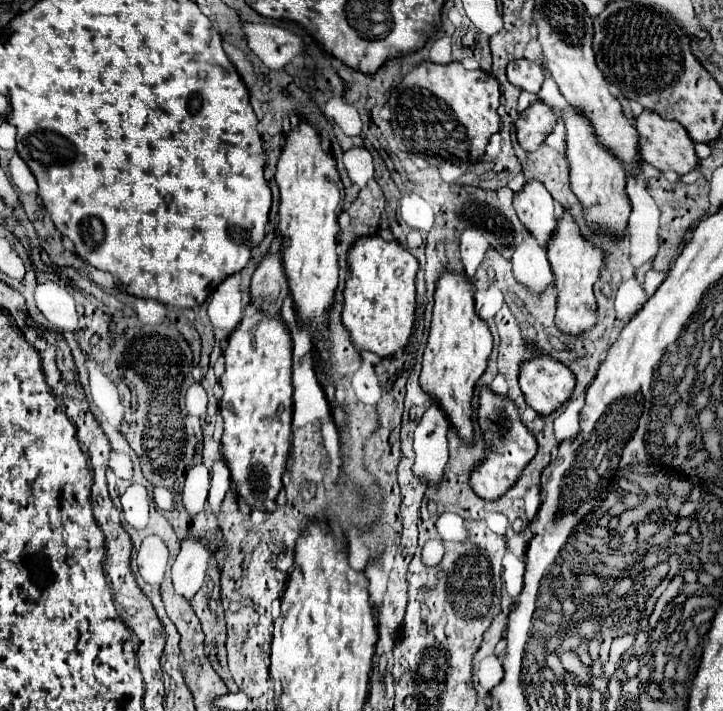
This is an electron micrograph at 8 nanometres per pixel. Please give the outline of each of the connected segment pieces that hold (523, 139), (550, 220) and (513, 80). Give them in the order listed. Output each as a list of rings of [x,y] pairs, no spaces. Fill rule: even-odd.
[[[544,102],[532,104],[516,120],[516,138],[518,138],[520,146],[526,152],[538,150],[538,146],[544,142],[544,138],[554,130],[556,120],[558,118],[550,106],[546,106]]]
[[[526,182],[522,192],[514,196],[514,208],[524,228],[534,234],[542,248],[548,248],[558,224],[556,204],[548,190],[540,182]]]
[[[522,58],[522,60],[510,62],[510,66],[508,66],[508,80],[510,80],[510,84],[518,86],[520,90],[538,92],[542,88],[544,74],[542,74],[542,70],[534,62]]]

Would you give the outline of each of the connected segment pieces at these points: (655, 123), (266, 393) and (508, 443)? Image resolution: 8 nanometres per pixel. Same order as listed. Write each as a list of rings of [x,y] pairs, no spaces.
[[[644,110],[636,118],[636,130],[640,134],[640,154],[642,154],[644,162],[652,164],[660,172],[672,170],[678,176],[684,176],[684,174],[688,174],[690,170],[694,170],[698,166],[698,156],[696,156],[696,150],[694,150],[694,142],[690,140],[688,132],[678,122],[666,120],[662,116],[658,116],[656,112]]]
[[[246,306],[244,308],[244,320],[240,322],[240,326],[232,332],[230,336],[230,342],[228,342],[228,348],[224,350],[224,374],[220,376],[220,386],[222,386],[222,398],[220,398],[220,416],[224,420],[224,432],[222,432],[222,456],[224,456],[224,462],[230,470],[230,476],[232,476],[232,484],[234,484],[234,492],[238,496],[238,500],[242,500],[250,512],[254,510],[268,510],[264,506],[266,500],[276,500],[278,492],[282,490],[282,474],[286,470],[286,462],[290,458],[290,436],[292,436],[292,430],[290,430],[290,424],[292,424],[292,338],[290,338],[290,332],[286,328],[286,324],[280,320],[280,316],[272,318],[268,316],[266,312],[260,312],[256,310],[254,306]]]
[[[488,388],[480,394],[480,412],[478,412],[478,424],[484,432],[484,438],[488,442],[486,458],[472,470],[470,486],[474,492],[484,500],[498,500],[502,494],[506,494],[520,478],[526,464],[536,454],[536,438],[528,432],[528,428],[518,418],[518,408],[512,400],[500,398]]]

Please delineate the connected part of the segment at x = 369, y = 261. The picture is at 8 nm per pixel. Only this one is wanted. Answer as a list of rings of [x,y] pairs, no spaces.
[[[366,236],[360,238],[348,252],[348,280],[344,290],[344,310],[342,310],[342,322],[350,332],[350,338],[358,350],[374,352],[380,358],[394,356],[398,350],[402,350],[412,332],[414,332],[414,312],[416,312],[416,272],[418,272],[418,260],[398,242],[388,242],[380,236]]]

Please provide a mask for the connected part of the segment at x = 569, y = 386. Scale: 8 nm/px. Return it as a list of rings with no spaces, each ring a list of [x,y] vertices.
[[[534,356],[520,370],[520,388],[526,404],[538,416],[548,416],[558,410],[572,396],[574,384],[574,374],[554,358]]]

